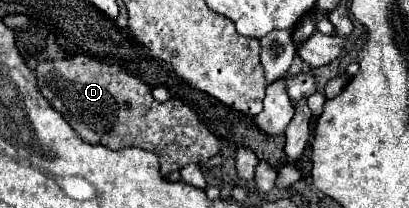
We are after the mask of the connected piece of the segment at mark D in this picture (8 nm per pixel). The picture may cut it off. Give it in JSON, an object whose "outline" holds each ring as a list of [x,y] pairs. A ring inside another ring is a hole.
{"outline":[[[76,53],[72,59],[48,59],[38,63],[36,77],[40,93],[64,115],[84,141],[102,143],[110,149],[140,147],[154,151],[164,177],[188,163],[206,161],[220,151],[220,141],[204,127],[192,107],[184,105],[180,99],[158,103],[150,87],[118,63],[110,65],[86,53]]]}

